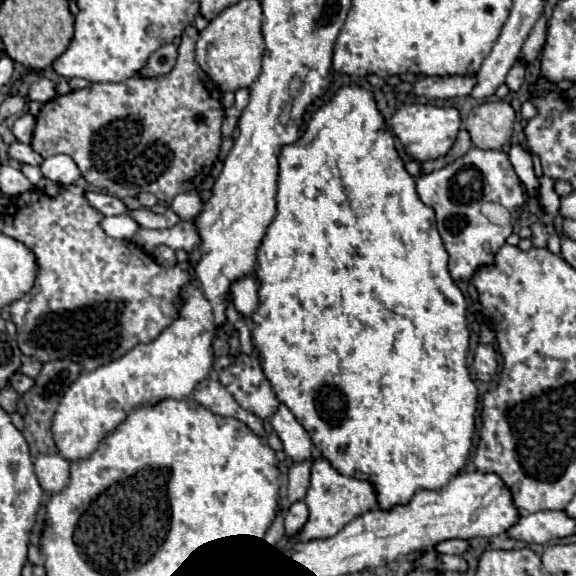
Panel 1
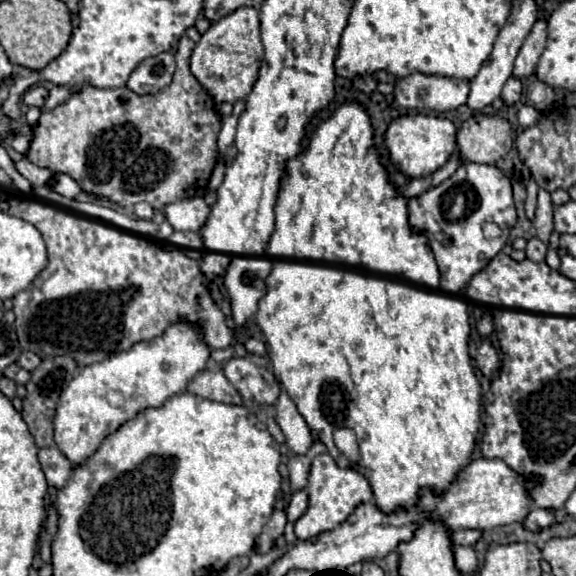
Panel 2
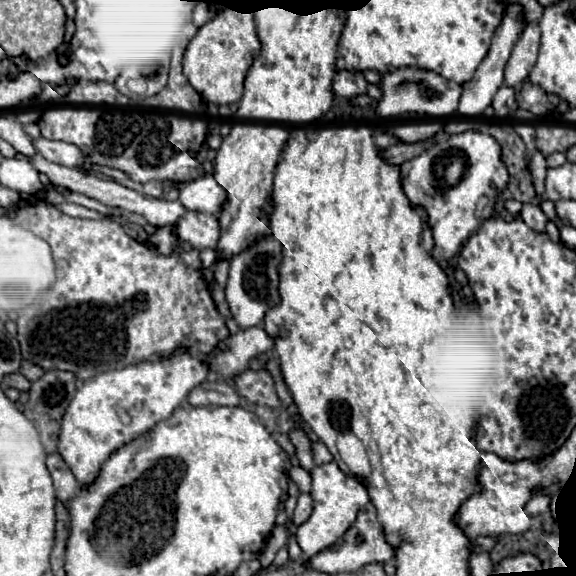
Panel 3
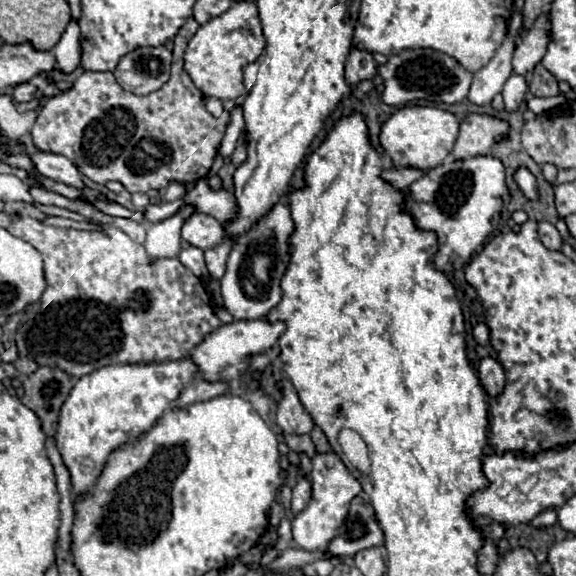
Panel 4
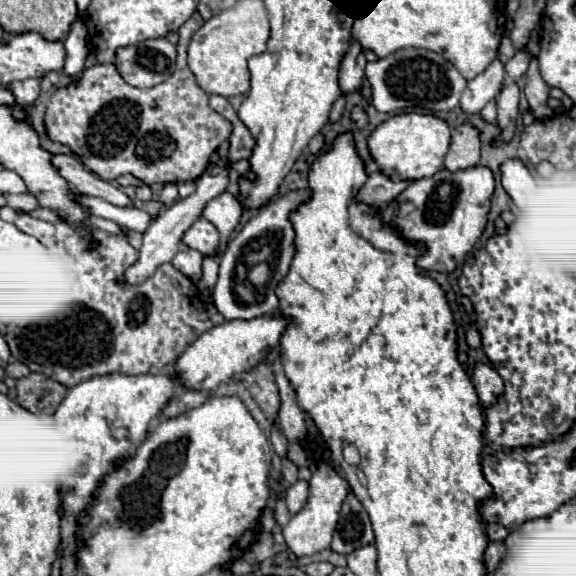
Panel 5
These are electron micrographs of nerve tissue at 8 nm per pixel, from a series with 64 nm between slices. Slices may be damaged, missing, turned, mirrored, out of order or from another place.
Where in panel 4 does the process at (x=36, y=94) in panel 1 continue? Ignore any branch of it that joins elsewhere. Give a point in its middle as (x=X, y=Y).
(x=24, y=93)

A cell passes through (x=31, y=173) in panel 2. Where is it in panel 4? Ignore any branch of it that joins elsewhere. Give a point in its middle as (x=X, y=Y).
(x=52, y=167)

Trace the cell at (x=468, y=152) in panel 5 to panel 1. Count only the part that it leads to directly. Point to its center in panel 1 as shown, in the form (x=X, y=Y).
(x=491, y=124)

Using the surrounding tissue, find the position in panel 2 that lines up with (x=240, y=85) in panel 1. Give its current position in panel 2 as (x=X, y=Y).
(x=238, y=94)

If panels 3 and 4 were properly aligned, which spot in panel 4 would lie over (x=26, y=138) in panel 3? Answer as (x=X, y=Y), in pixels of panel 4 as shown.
(x=14, y=152)

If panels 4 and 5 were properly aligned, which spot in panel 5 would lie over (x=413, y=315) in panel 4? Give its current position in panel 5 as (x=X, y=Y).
(x=408, y=320)

